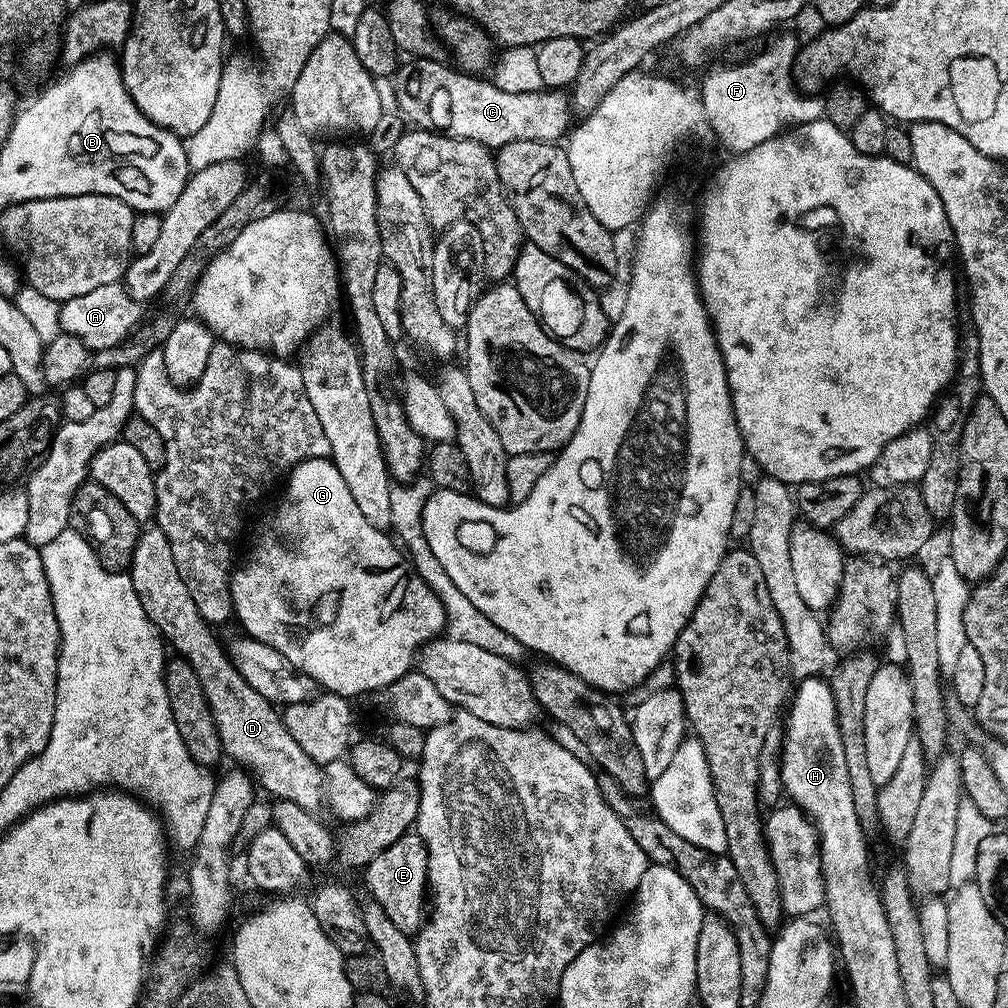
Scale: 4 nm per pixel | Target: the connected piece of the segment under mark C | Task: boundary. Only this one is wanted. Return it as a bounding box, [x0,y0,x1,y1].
[440,66,574,150]

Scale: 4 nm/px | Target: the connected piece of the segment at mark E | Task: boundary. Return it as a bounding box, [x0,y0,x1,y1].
[362,830,429,934]

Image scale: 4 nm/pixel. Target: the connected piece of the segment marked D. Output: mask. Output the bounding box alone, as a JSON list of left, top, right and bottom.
[130,527,326,813]

